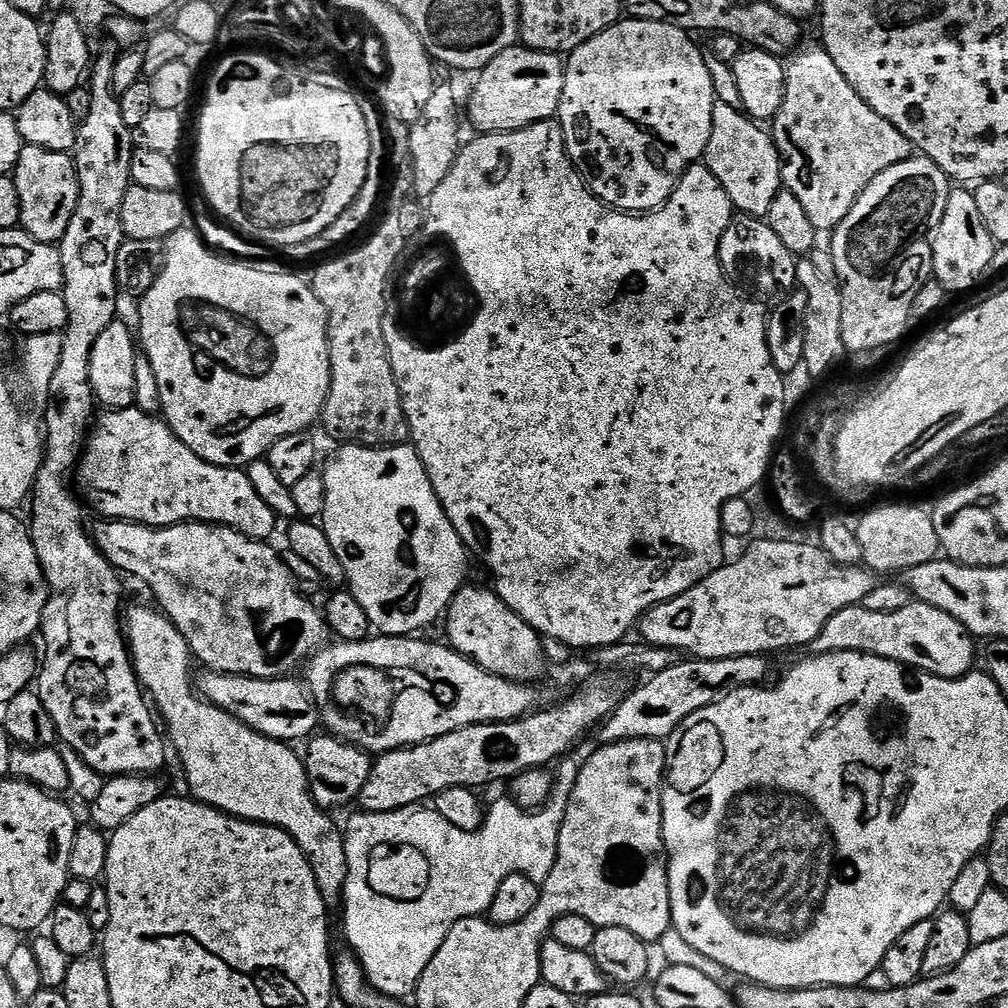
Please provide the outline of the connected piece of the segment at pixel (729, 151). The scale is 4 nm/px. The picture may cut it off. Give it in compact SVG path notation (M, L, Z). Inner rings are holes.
M716 103L712 115L710 142L702 157L703 164L722 182L722 190L730 198L737 213L757 218L767 217L770 202L782 190L780 155L776 141L759 123L741 109Z

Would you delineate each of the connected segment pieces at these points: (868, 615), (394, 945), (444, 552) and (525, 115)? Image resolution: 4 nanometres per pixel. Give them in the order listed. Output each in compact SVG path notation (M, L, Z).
M909 602L902 606L902 610L894 610L890 614L874 614L866 610L863 606L838 610L826 626L818 634L818 638L813 640L810 648L817 656L827 652L865 652L871 656L881 656L887 660L893 660L899 664L905 665L913 670L929 672L932 676L941 676L947 680L956 680L960 676L966 676L973 671L975 662L978 660L978 644L972 633L967 632L950 614L938 610L929 604L919 602Z
M572 758L559 761L554 772L552 796L543 808L539 810L522 808L512 798L496 800L487 809L484 824L477 832L458 830L458 826L453 826L452 823L446 822L446 818L442 818L442 814L432 806L413 806L411 808L390 810L389 812L365 812L360 810L357 811L357 816L349 818L348 828L346 827L344 832L344 845L346 846L346 858L348 859L348 877L346 878L346 886L342 897L344 936L348 939L347 947L356 953L356 957L360 960L360 965L364 967L366 978L372 983L372 987L377 992L382 993L383 996L393 998L401 998L400 996L411 997L415 993L417 982L422 978L422 970L426 970L426 966L430 966L430 958L434 958L434 954L438 954L438 946L442 946L442 942L446 942L446 934L450 934L452 927L466 918L471 916L483 917L487 913L489 906L494 902L494 894L498 894L498 886L502 886L502 882L506 882L506 878L510 878L510 874L522 874L536 884L543 884L545 878L554 868L555 858L558 854L560 823L564 821L568 799L572 796L576 779L579 776L581 765L574 761L575 759Z
M402 443L390 448L361 448L358 444L346 444L337 449L332 456L332 461L322 468L326 488L325 510L322 515L324 533L326 538L330 538L330 546L334 546L334 554L338 554L338 562L342 562L344 567L347 591L352 592L354 598L358 598L362 610L366 610L366 618L370 618L373 629L385 636L411 637L413 634L419 633L416 632L419 628L434 623L439 616L441 619L447 613L448 605L456 597L456 593L465 587L464 575L468 572L469 549L464 547L458 530L454 530L446 510L438 502L438 494L434 494L434 486L422 466L415 448L407 443Z
M513 46L502 50L502 54L498 54L498 58L494 58L486 67L481 68L478 75L475 77L476 85L472 88L472 97L468 100L468 108L466 104L466 116L472 119L472 124L480 134L487 134L489 132L517 132L523 128L528 128L532 124L537 124L543 120L553 119L559 113L560 103L562 102L562 86L564 85L564 65L565 61L561 59L555 52L539 52L533 48L525 48L523 46Z

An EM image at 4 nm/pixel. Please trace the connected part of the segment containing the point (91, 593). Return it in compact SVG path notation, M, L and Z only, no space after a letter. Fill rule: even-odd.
M115 55L95 57L90 68L90 81L92 80L90 114L86 114L86 118L79 121L76 133L74 159L80 197L70 218L70 226L66 226L66 234L58 242L62 258L64 275L62 291L66 298L68 324L62 333L64 338L62 354L58 370L54 370L52 379L51 391L56 392L56 401L49 406L48 413L44 416L45 421L43 420L46 425L46 451L30 497L32 541L38 554L38 562L44 571L44 582L48 586L48 600L40 615L39 630L39 635L44 636L44 644L48 649L42 652L42 663L38 668L38 691L46 710L50 710L50 718L54 718L57 737L61 741L65 740L94 771L101 772L101 777L104 778L145 775L144 760L162 759L164 744L166 748L166 740L158 727L157 717L132 666L130 648L122 631L121 573L100 553L100 547L97 546L93 533L84 525L85 505L74 488L72 493L72 488L68 485L68 475L71 472L73 475L77 471L90 435L90 425L94 420L92 407L97 407L98 404L90 386L88 365L90 350L94 348L94 342L98 342L98 334L102 334L102 330L106 330L106 326L110 326L117 319L116 299L122 295L117 285L116 259L119 248L126 241L120 215L122 198L126 198L126 190L132 184L130 162L134 145L132 129L128 128L122 119L120 97L112 91L115 65Z

